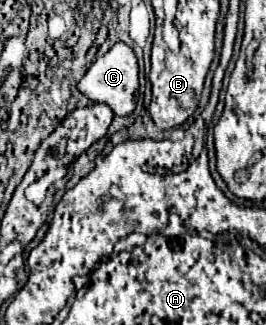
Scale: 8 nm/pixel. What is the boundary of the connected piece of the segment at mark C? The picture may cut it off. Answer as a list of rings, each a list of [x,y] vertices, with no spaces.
[[[116,42],[102,58],[88,68],[84,78],[78,82],[78,90],[94,102],[108,104],[116,116],[128,116],[134,110],[134,92],[138,90],[138,60],[130,46]]]

